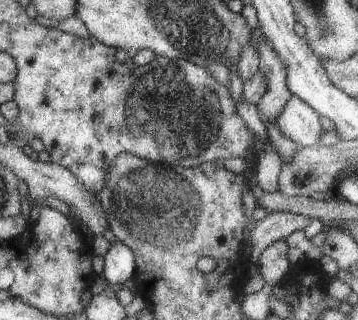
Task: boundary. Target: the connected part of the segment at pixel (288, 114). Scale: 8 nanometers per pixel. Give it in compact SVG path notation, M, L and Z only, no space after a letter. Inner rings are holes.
M293 95L281 114L275 119L275 125L280 132L290 138L294 144L301 147L318 145L320 137L326 132L324 124L320 124L322 116L313 108L310 108L306 102L300 100L298 96Z

